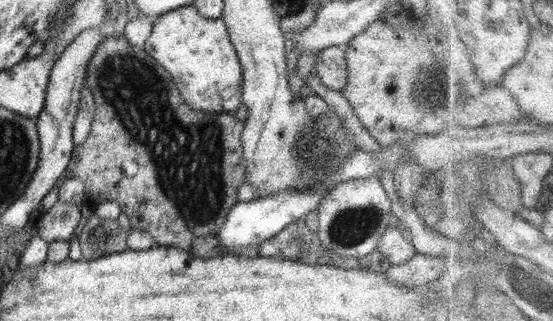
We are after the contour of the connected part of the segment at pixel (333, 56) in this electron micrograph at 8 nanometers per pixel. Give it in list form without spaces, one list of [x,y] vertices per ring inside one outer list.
[[[332,46],[318,51],[314,72],[323,86],[331,90],[342,91],[348,82],[344,48]]]

